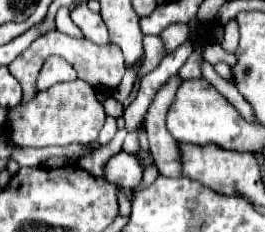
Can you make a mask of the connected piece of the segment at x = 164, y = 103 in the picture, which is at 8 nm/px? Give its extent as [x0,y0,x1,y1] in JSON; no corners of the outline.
[139,76,181,176]

